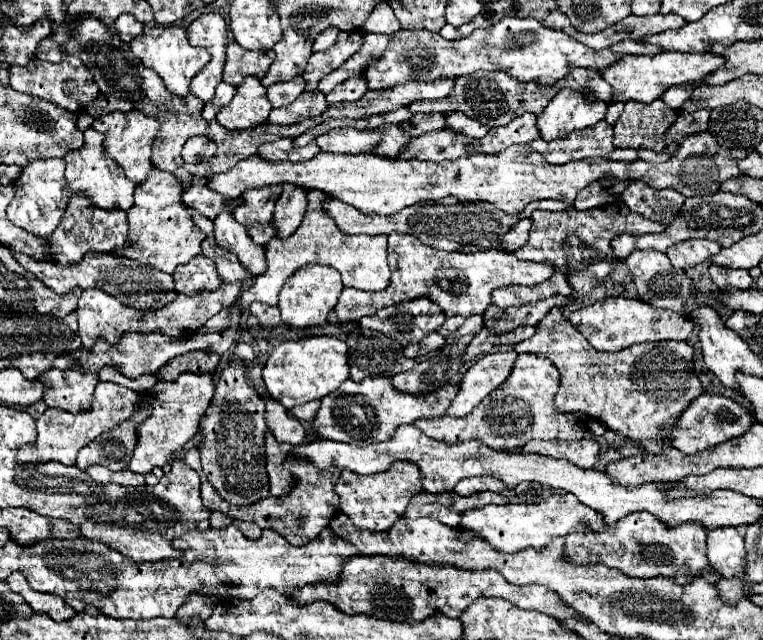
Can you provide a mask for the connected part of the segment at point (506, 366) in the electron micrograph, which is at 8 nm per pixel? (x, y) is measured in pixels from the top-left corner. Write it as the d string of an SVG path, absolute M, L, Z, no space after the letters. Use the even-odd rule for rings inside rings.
M507 350L501 354L485 354L477 360L463 376L459 384L459 392L451 406L447 408L447 416L467 416L471 408L475 408L485 396L489 396L497 386L501 386L513 368L517 358L515 350Z

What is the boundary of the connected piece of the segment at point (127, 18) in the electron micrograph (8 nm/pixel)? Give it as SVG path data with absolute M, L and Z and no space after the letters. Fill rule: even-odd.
M123 14L115 20L115 30L117 30L117 36L123 40L123 42L131 42L135 36L139 36L143 32L143 24L137 22L131 14Z

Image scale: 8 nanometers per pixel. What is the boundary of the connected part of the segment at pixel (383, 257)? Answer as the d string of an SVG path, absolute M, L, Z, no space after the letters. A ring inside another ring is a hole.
M309 190L307 198L309 198L309 206L307 206L301 226L289 238L285 238L285 240L273 238L267 244L267 248L265 248L267 250L267 270L263 274L255 276L255 284L251 284L251 288L247 288L239 296L237 302L239 302L241 314L245 314L245 310L251 302L263 302L263 304L277 306L277 294L279 294L281 286L303 264L333 266L335 270L341 272L343 286L351 286L351 288L359 288L359 290L387 288L391 277L387 261L388 236L384 234L374 236L343 234L337 228L337 224L317 206L317 202L321 202L321 198L325 198L325 194L317 192L317 190Z

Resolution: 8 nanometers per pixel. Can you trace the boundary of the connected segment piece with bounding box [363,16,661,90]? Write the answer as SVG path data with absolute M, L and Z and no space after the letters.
M503 18L497 24L475 30L471 36L461 40L443 40L439 34L429 30L399 30L391 36L391 42L383 58L369 64L363 72L371 90L389 88L407 80L437 80L445 76L467 76L475 70L503 70L517 80L537 80L541 84L553 84L567 76L573 68L603 70L615 64L625 54L659 54L657 46L623 40L607 50L593 50L563 32L543 28L533 18Z

